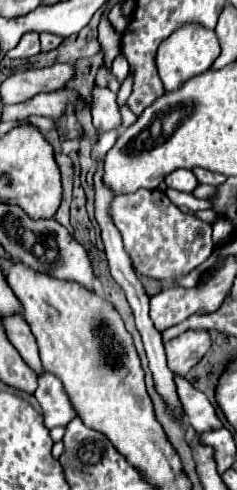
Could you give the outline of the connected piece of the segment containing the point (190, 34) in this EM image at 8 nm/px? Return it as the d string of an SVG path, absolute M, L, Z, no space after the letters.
M186 24L184 28L178 28L168 40L164 40L164 44L158 48L156 54L156 68L164 84L164 90L166 92L176 90L192 76L206 72L212 66L212 62L218 58L218 54L220 54L220 44L214 30L210 28L204 30L200 28L200 24Z

